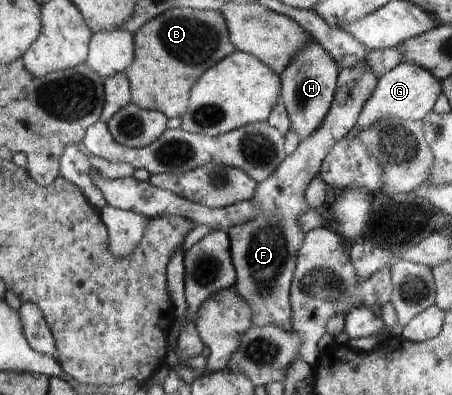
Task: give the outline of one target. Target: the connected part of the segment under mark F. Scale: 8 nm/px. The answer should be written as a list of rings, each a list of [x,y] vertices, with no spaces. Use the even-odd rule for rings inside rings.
[[[359,62],[359,66],[351,66],[350,69],[341,69],[338,74],[337,94],[334,97],[334,104],[330,107],[329,116],[322,122],[321,128],[311,134],[309,138],[301,140],[295,152],[286,156],[286,160],[278,166],[277,172],[267,177],[265,181],[258,183],[257,193],[252,200],[255,206],[259,206],[261,214],[249,222],[237,224],[226,231],[230,235],[230,246],[235,246],[235,266],[239,266],[239,286],[233,286],[235,291],[243,296],[250,303],[254,312],[254,326],[261,327],[273,324],[283,328],[285,332],[292,330],[291,324],[291,305],[290,305],[290,286],[293,273],[298,260],[298,253],[301,250],[306,233],[299,228],[297,218],[305,212],[309,212],[310,203],[307,202],[306,190],[310,182],[322,172],[323,161],[327,154],[334,149],[342,138],[352,135],[355,125],[358,124],[358,118],[365,108],[365,104],[374,94],[378,86],[377,76],[371,70],[371,66],[366,62]]]

